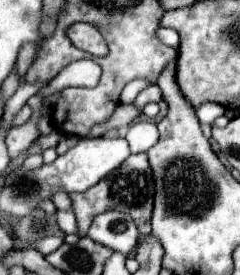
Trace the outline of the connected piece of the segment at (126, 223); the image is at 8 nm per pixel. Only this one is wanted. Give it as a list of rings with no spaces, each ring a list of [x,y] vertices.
[[[110,210],[110,212],[98,214],[94,218],[86,236],[92,238],[94,242],[108,246],[114,252],[128,256],[136,248],[138,228],[136,228],[134,220],[130,218],[130,214]]]

